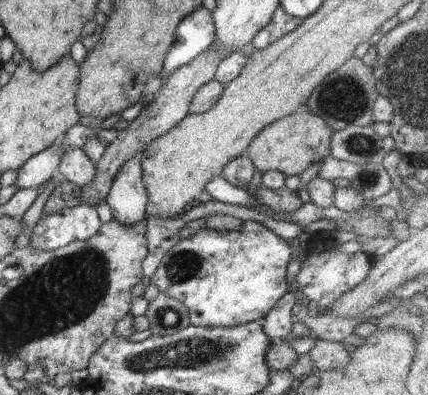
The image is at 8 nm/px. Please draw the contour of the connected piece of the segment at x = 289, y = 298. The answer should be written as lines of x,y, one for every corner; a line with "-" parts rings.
289,291
262,319
262,328
272,341
286,340
291,335
293,329
293,320
291,320
293,314
291,314
291,311
295,305
295,296

